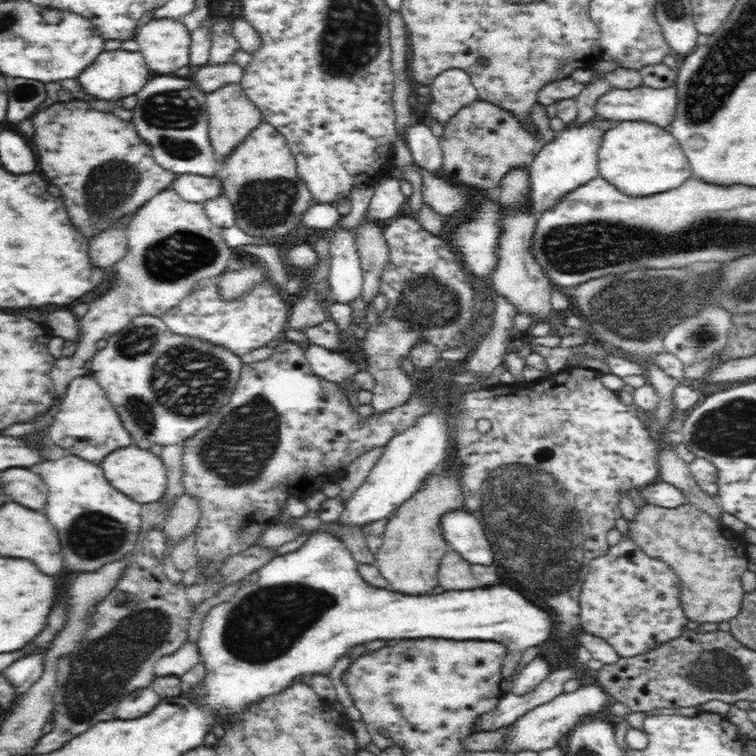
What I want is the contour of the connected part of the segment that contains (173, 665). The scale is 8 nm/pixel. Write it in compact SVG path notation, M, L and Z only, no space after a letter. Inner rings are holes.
M184 642L173 654L160 658L155 665L155 676L182 676L192 670L200 660L200 649L196 642Z

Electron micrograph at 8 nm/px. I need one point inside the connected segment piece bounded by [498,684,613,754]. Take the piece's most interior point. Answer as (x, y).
(542, 726)

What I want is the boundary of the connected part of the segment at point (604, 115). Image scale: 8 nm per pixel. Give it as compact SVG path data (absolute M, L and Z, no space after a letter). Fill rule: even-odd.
M643 85L631 90L611 87L604 96L600 96L595 111L602 120L614 123L643 120L666 128L674 121L676 98L676 86L650 88Z

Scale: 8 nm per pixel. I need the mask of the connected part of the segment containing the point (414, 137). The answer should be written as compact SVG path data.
M424 124L413 125L407 135L407 143L412 158L420 169L438 174L442 169L443 151L439 138L432 134L432 130Z

